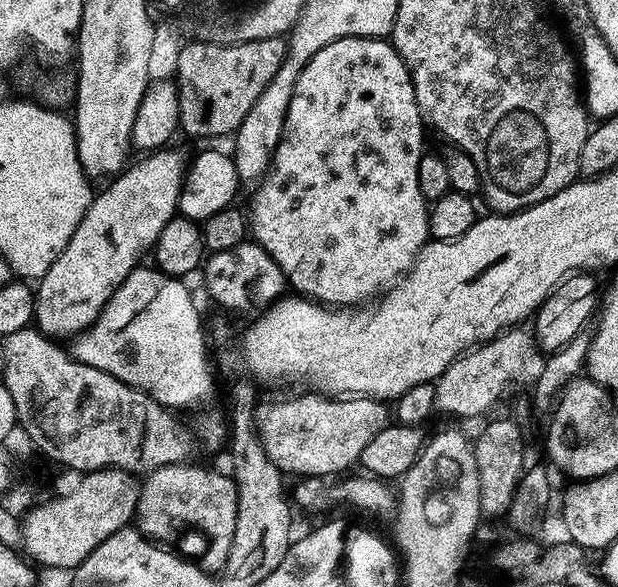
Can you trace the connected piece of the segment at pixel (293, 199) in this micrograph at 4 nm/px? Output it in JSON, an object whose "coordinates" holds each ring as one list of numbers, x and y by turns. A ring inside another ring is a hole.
{"coordinates":[[341,37,338,41,332,41,327,47,323,47,312,57,307,63,307,67,303,67,303,71,299,75,299,79,295,83,295,95,289,104,289,110,285,116,285,126,281,132,281,138,277,144,277,150,273,156,273,163,269,166,268,173,261,178,259,184,253,190,253,217,251,213,251,233,257,244,261,245,271,255,271,259,275,259,275,263,279,263,279,267,285,272,285,280,290,286,293,285,298,294,306,299,312,299,326,307,357,307,362,303,368,302,370,299,376,298,378,295,386,292,394,283,401,280,408,273,409,268,417,262,417,256,421,253,421,249,430,240,429,236,429,211,423,191,419,191,419,159,423,156,423,148,421,144,425,141,425,133,421,130,423,126,422,109,417,106,415,91,413,90,413,80,409,74,409,68,405,65,405,60,400,57,396,49,388,40,378,39,376,37]]}

